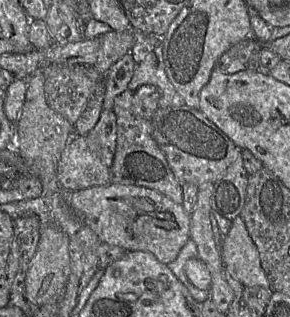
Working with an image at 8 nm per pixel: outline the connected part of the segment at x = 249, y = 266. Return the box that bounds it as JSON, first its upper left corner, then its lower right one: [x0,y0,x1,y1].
[222,216,270,288]

